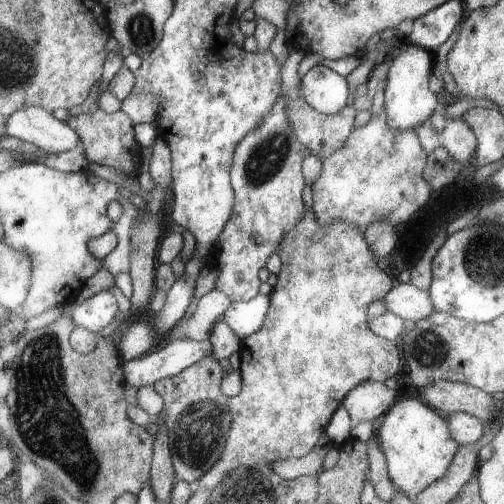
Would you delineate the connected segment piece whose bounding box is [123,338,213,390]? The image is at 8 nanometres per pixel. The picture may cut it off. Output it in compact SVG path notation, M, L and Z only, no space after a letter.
M171 340L171 344L157 348L141 358L123 362L123 386L155 386L161 378L177 376L181 370L187 370L191 364L199 362L205 354L213 352L213 346L207 340Z

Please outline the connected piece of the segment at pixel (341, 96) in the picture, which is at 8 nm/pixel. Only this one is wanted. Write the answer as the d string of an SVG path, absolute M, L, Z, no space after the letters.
M313 66L301 78L299 88L303 100L319 114L337 114L343 106L347 106L347 80L325 66Z

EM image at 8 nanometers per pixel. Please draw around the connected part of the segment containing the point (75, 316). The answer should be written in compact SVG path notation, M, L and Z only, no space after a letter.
M109 290L87 298L81 306L77 302L73 302L71 306L73 310L69 318L73 320L73 326L81 326L93 334L103 330L117 314L117 304Z

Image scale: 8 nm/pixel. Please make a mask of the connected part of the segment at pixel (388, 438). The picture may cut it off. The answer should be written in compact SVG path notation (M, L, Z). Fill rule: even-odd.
M401 398L393 402L383 416L375 440L383 452L393 488L403 492L409 500L417 498L417 494L421 490L427 490L427 486L431 486L433 482L439 482L439 478L447 474L447 466L455 462L455 450L459 450L449 434L449 426L439 418L439 412L423 404L421 398Z

